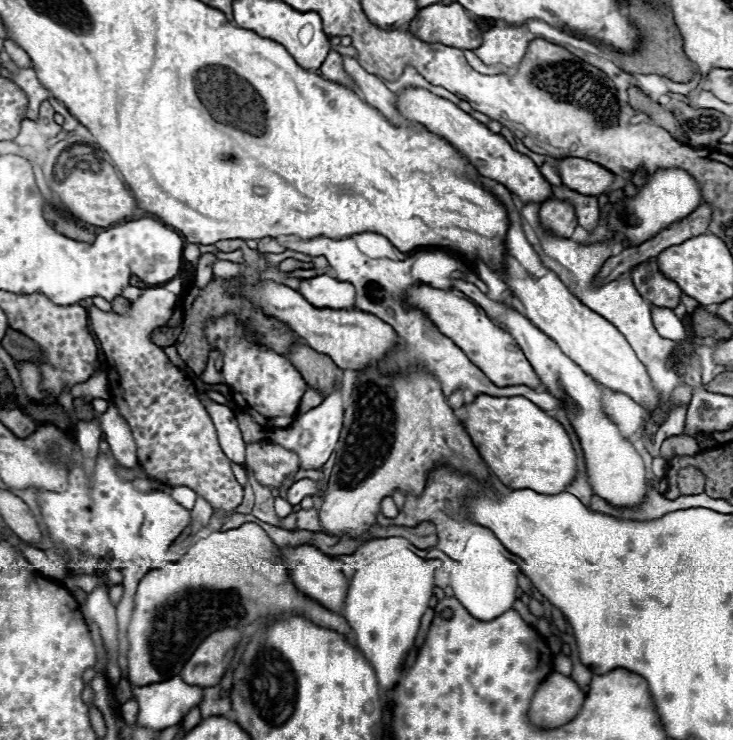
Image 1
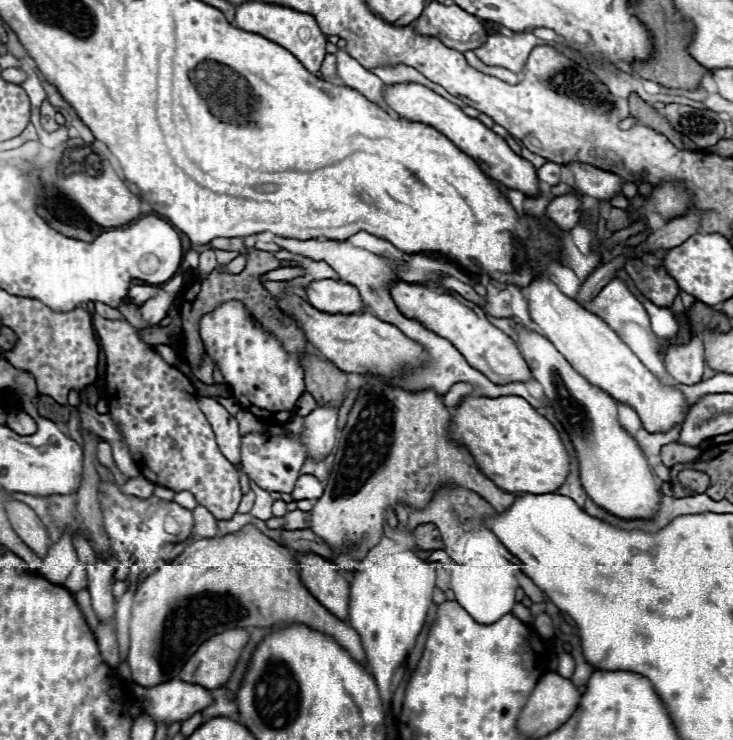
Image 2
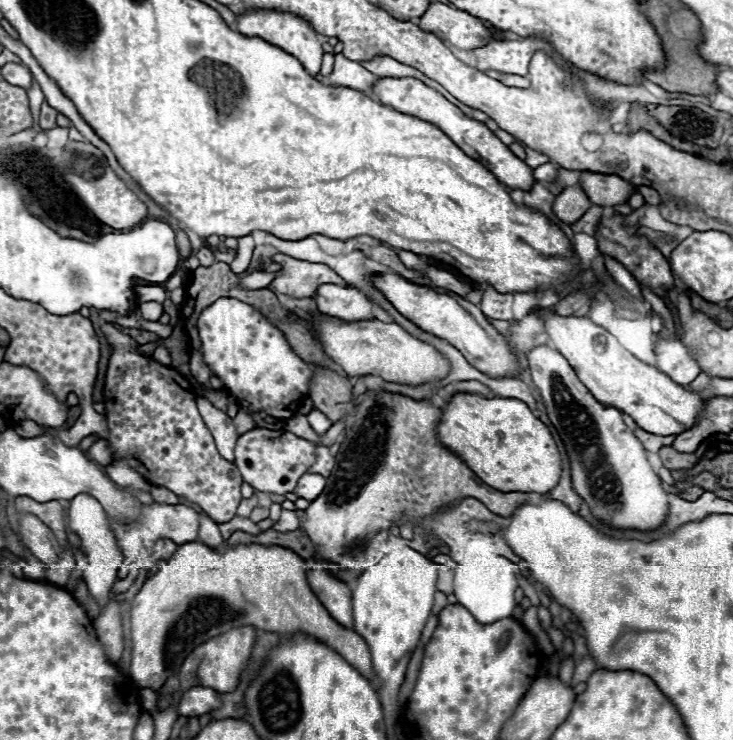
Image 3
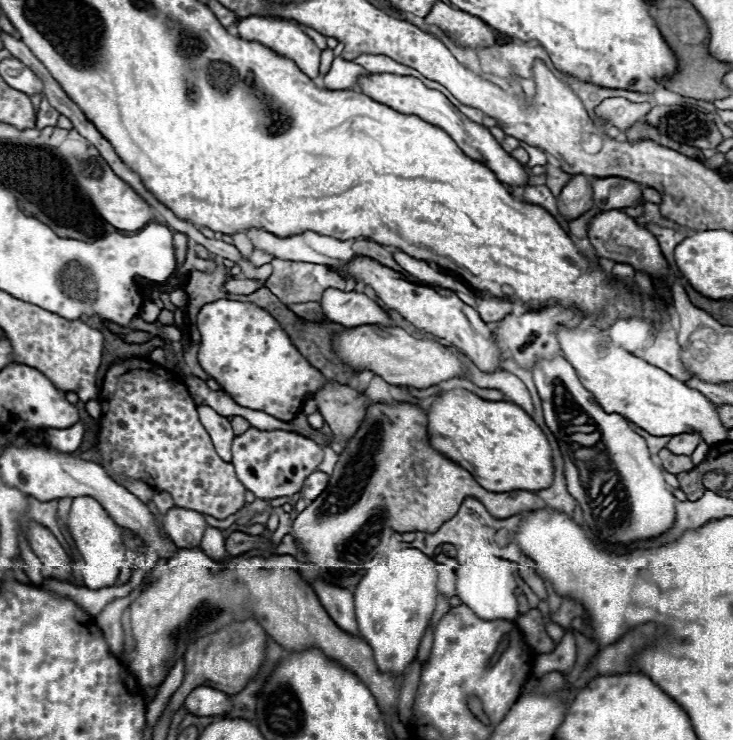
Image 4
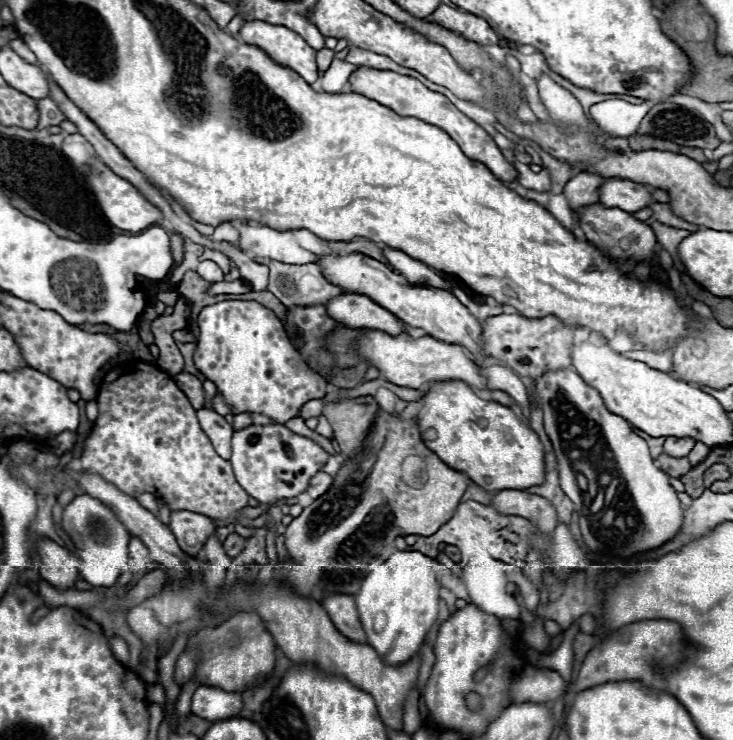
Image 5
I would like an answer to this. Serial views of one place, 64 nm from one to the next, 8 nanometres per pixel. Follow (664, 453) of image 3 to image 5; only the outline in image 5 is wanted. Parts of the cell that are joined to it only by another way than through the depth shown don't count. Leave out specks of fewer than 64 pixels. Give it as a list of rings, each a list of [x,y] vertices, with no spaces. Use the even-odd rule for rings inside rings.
[[[662,454],[658,462],[660,462],[660,470],[664,470],[670,478],[682,478],[692,468],[688,458],[670,458],[666,454]]]

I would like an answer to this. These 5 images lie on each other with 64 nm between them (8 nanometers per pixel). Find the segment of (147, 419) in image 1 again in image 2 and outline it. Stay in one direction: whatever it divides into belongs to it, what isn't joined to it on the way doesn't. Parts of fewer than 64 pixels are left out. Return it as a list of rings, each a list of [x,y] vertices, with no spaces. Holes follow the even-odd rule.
[[[160,292],[160,294],[156,294],[154,298],[150,298],[150,300],[146,300],[142,306],[140,306],[140,310],[142,310],[142,318],[148,322],[148,324],[160,324],[160,320],[166,316],[166,312],[168,312],[168,306],[170,306],[170,302],[172,302],[172,294],[168,294],[168,292]],[[94,316],[94,328],[104,344],[106,356],[108,356],[108,370],[106,370],[105,394],[110,402],[108,412],[112,420],[116,422],[122,440],[126,448],[132,452],[134,464],[140,468],[142,476],[158,486],[166,486],[174,492],[190,492],[200,506],[204,506],[216,520],[230,520],[236,514],[236,508],[240,504],[242,492],[240,492],[240,474],[234,464],[230,464],[222,452],[218,450],[214,432],[210,424],[206,422],[206,416],[198,410],[196,402],[196,390],[192,382],[174,366],[166,364],[156,350],[152,350],[148,344],[140,340],[136,334],[138,328],[134,328],[128,322],[122,320],[106,320],[102,316]]]

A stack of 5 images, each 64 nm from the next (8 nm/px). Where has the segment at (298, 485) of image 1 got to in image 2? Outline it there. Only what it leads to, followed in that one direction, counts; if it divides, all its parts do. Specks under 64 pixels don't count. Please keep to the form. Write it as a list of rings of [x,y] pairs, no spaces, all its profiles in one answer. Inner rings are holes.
[[[304,474],[296,482],[296,486],[292,490],[292,498],[294,498],[294,502],[296,500],[316,500],[322,496],[322,492],[324,492],[324,484],[316,476]]]

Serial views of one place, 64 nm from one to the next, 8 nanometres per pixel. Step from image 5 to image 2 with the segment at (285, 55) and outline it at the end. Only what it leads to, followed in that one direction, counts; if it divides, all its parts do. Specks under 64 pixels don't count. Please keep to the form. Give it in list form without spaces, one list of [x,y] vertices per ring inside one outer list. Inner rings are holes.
[[[246,2],[236,8],[236,28],[252,34],[260,34],[288,52],[292,52],[308,72],[316,74],[320,70],[320,64],[326,56],[326,36],[320,32],[316,20],[310,14],[302,14],[284,6],[266,4],[266,2]]]

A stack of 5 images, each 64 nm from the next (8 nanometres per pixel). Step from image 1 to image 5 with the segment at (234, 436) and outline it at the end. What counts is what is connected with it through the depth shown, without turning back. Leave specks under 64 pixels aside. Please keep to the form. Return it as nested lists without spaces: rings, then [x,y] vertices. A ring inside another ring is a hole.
[[[200,408],[196,412],[196,416],[200,420],[200,426],[202,426],[204,434],[210,438],[216,454],[222,456],[224,460],[228,460],[230,458],[230,438],[232,438],[234,428],[224,420],[224,416],[216,414],[214,410]]]

